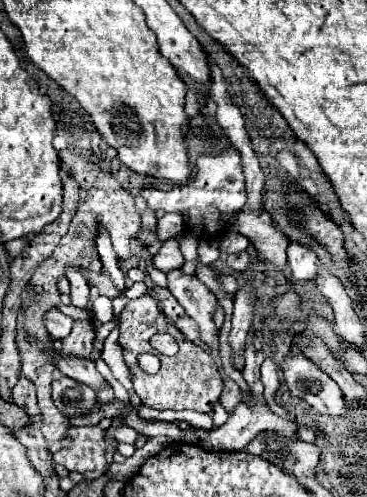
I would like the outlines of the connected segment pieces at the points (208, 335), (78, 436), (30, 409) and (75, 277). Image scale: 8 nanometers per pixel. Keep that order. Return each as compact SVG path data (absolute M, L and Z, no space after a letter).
M173 269L173 271L167 271L167 289L179 301L179 305L185 309L185 313L199 325L201 339L211 349L219 349L217 329L211 319L219 301L207 289L207 285L201 283L195 275L187 275L181 269Z
M69 427L67 437L71 445L53 455L55 463L65 465L69 471L81 473L87 480L94 480L105 473L105 441L101 427Z
M19 377L17 385L13 387L13 401L25 409L25 413L29 415L39 415L39 409L37 409L37 399L35 399L35 385L25 379L25 377Z
M67 269L67 279L71 285L71 305L75 307L87 307L89 305L89 286L79 269Z

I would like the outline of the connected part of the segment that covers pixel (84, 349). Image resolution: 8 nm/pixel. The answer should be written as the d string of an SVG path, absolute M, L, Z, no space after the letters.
M75 321L69 337L61 341L63 353L75 353L79 357L89 357L93 349L93 337L95 337L97 323L91 321Z

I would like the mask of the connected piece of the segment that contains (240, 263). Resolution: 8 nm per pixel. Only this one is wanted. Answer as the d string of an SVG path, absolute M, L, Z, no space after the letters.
M245 251L237 253L237 255L229 255L227 257L227 265L235 273L245 273L249 269L249 255Z

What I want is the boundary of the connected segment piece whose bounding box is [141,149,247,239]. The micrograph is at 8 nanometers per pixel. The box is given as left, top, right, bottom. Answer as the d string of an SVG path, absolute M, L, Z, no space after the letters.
M229 149L217 157L203 155L197 161L197 175L189 185L175 185L171 191L159 191L159 189L147 189L141 193L143 199L151 209L163 209L167 213L175 211L183 215L185 227L191 229L193 235L199 239L209 235L219 235L229 219L243 209L247 201L245 193L245 177L241 169L241 155L235 149Z

